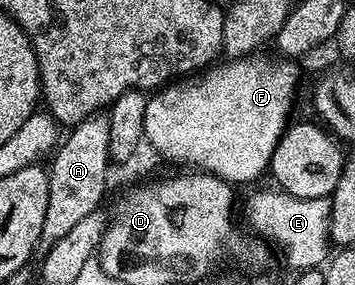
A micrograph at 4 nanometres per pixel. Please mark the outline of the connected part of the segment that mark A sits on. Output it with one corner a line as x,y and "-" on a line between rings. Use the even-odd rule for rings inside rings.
102,113
87,118
71,128
66,141
59,144
48,165
48,195
45,220
39,235
39,254
47,253
81,220
99,210
106,191
108,163
111,160
110,127

